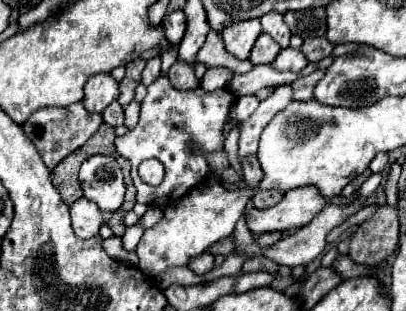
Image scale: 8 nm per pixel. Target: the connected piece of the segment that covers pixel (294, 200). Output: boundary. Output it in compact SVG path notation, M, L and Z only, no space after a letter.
M297 187L283 195L283 199L269 209L249 209L243 213L247 227L253 233L287 231L291 227L307 225L331 201L319 193L317 187Z

